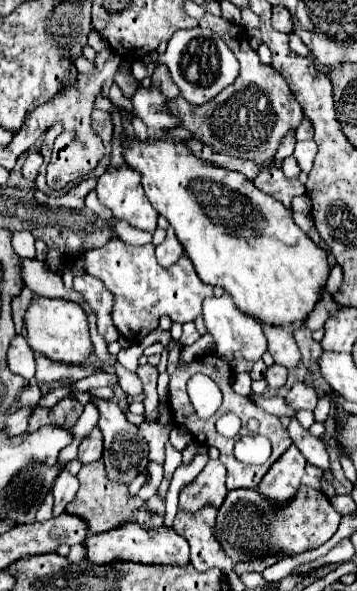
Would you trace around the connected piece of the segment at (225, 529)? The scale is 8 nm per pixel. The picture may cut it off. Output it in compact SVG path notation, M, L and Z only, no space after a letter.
M301 485L297 489L295 497L281 503L281 505L273 503L269 497L261 495L257 489L235 489L235 491L227 493L223 505L217 511L215 535L217 535L217 541L221 543L225 555L231 557L233 563L261 559L269 553L283 553L285 557L293 557L293 555L301 555L309 549L317 549L325 541L329 541L335 535L335 531L339 527L339 521L341 521L341 515L331 507L329 497L325 497L323 491L317 491L317 489L307 487L307 485Z

